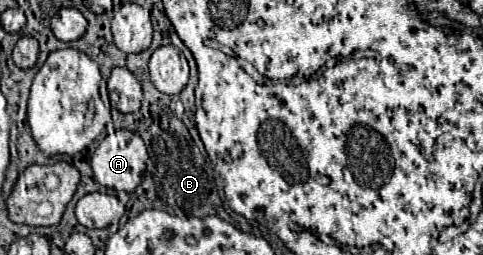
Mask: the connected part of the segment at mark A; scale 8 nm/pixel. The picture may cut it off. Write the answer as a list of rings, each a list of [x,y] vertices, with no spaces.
[[[116,131],[116,133],[104,137],[104,141],[92,153],[90,163],[92,163],[94,177],[100,185],[104,185],[108,189],[114,189],[114,191],[132,193],[142,183],[142,177],[144,177],[144,171],[146,171],[146,159],[148,159],[146,145],[136,133]]]

